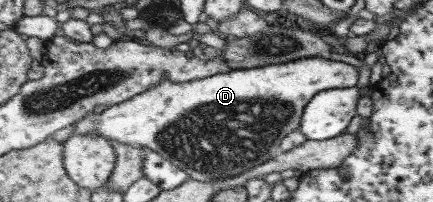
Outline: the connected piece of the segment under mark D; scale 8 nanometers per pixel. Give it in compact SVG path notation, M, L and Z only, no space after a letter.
M314 56L285 64L270 64L264 67L237 69L204 79L186 83L166 79L147 92L132 97L111 108L105 108L100 115L91 114L76 121L76 134L102 134L108 140L150 148L168 157L180 169L187 170L189 180L216 182L238 177L250 169L270 161L281 153L282 140L299 130L300 111L316 93L326 89L348 89L358 79L358 68L342 61Z

